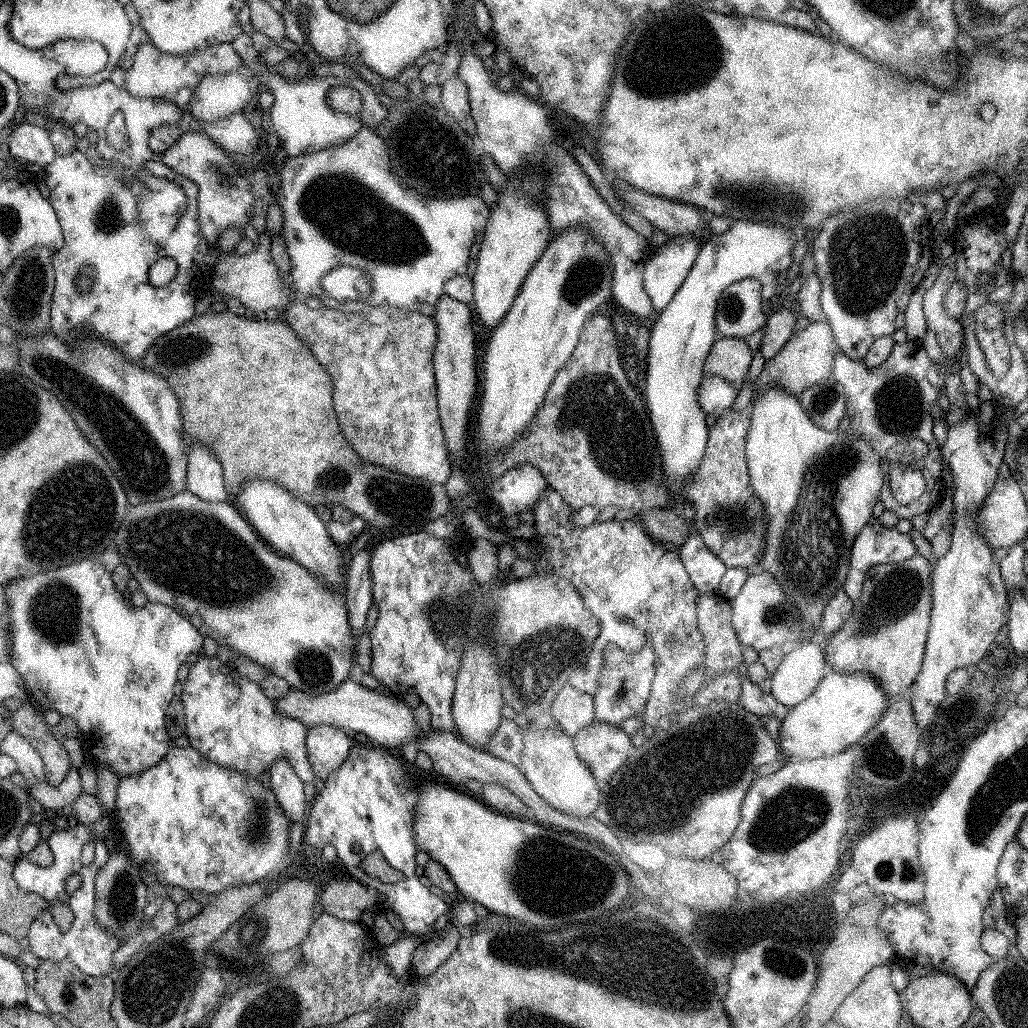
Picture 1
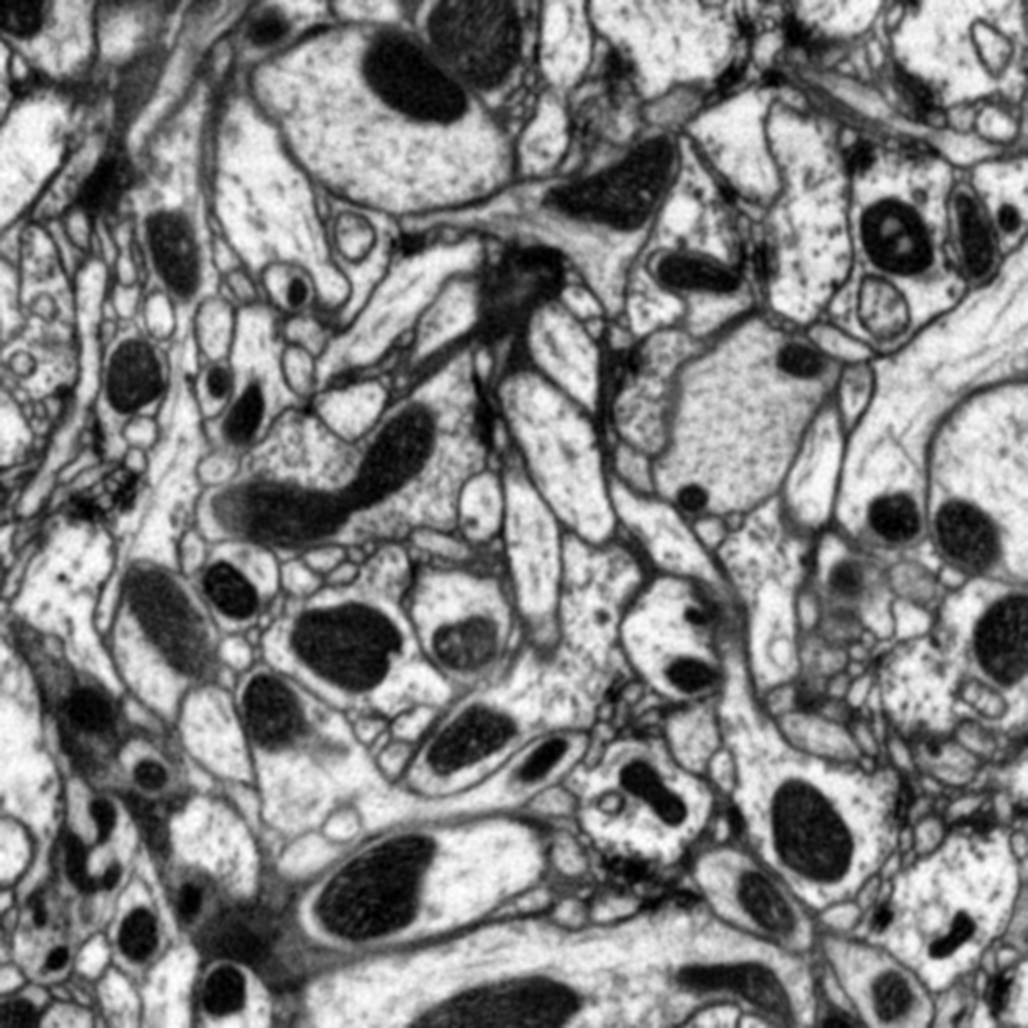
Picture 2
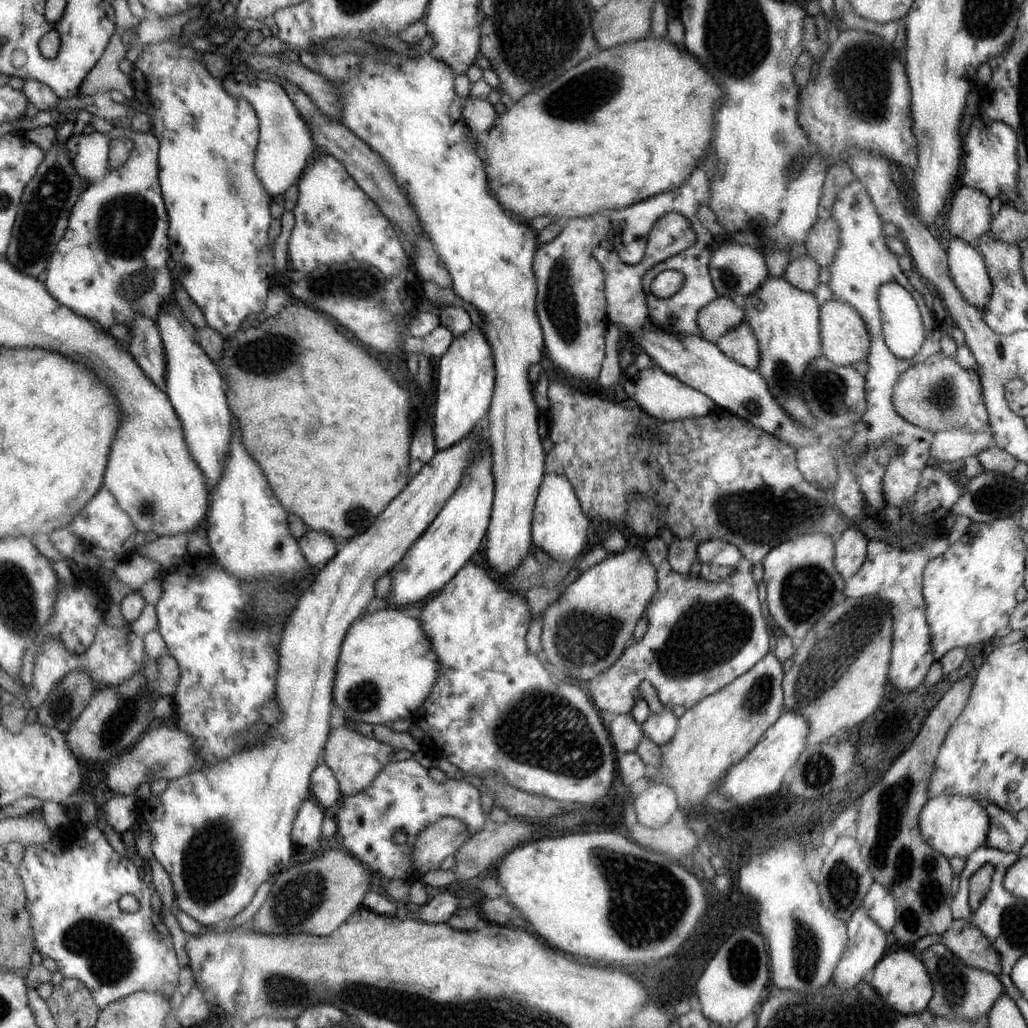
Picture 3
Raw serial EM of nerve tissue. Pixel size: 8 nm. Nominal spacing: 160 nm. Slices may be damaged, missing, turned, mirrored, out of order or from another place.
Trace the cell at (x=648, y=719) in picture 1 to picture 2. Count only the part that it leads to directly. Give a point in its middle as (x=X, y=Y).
(x=354, y=644)

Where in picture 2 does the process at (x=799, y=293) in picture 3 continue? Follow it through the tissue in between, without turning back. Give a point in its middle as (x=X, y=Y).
(x=261, y=390)

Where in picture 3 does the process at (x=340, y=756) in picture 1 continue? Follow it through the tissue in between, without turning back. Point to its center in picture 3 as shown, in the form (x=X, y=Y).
(x=355, y=759)

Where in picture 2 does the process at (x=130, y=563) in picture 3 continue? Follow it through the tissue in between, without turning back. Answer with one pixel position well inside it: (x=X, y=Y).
(x=911, y=621)

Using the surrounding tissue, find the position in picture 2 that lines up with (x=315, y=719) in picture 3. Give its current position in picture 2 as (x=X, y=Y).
(x=717, y=702)

